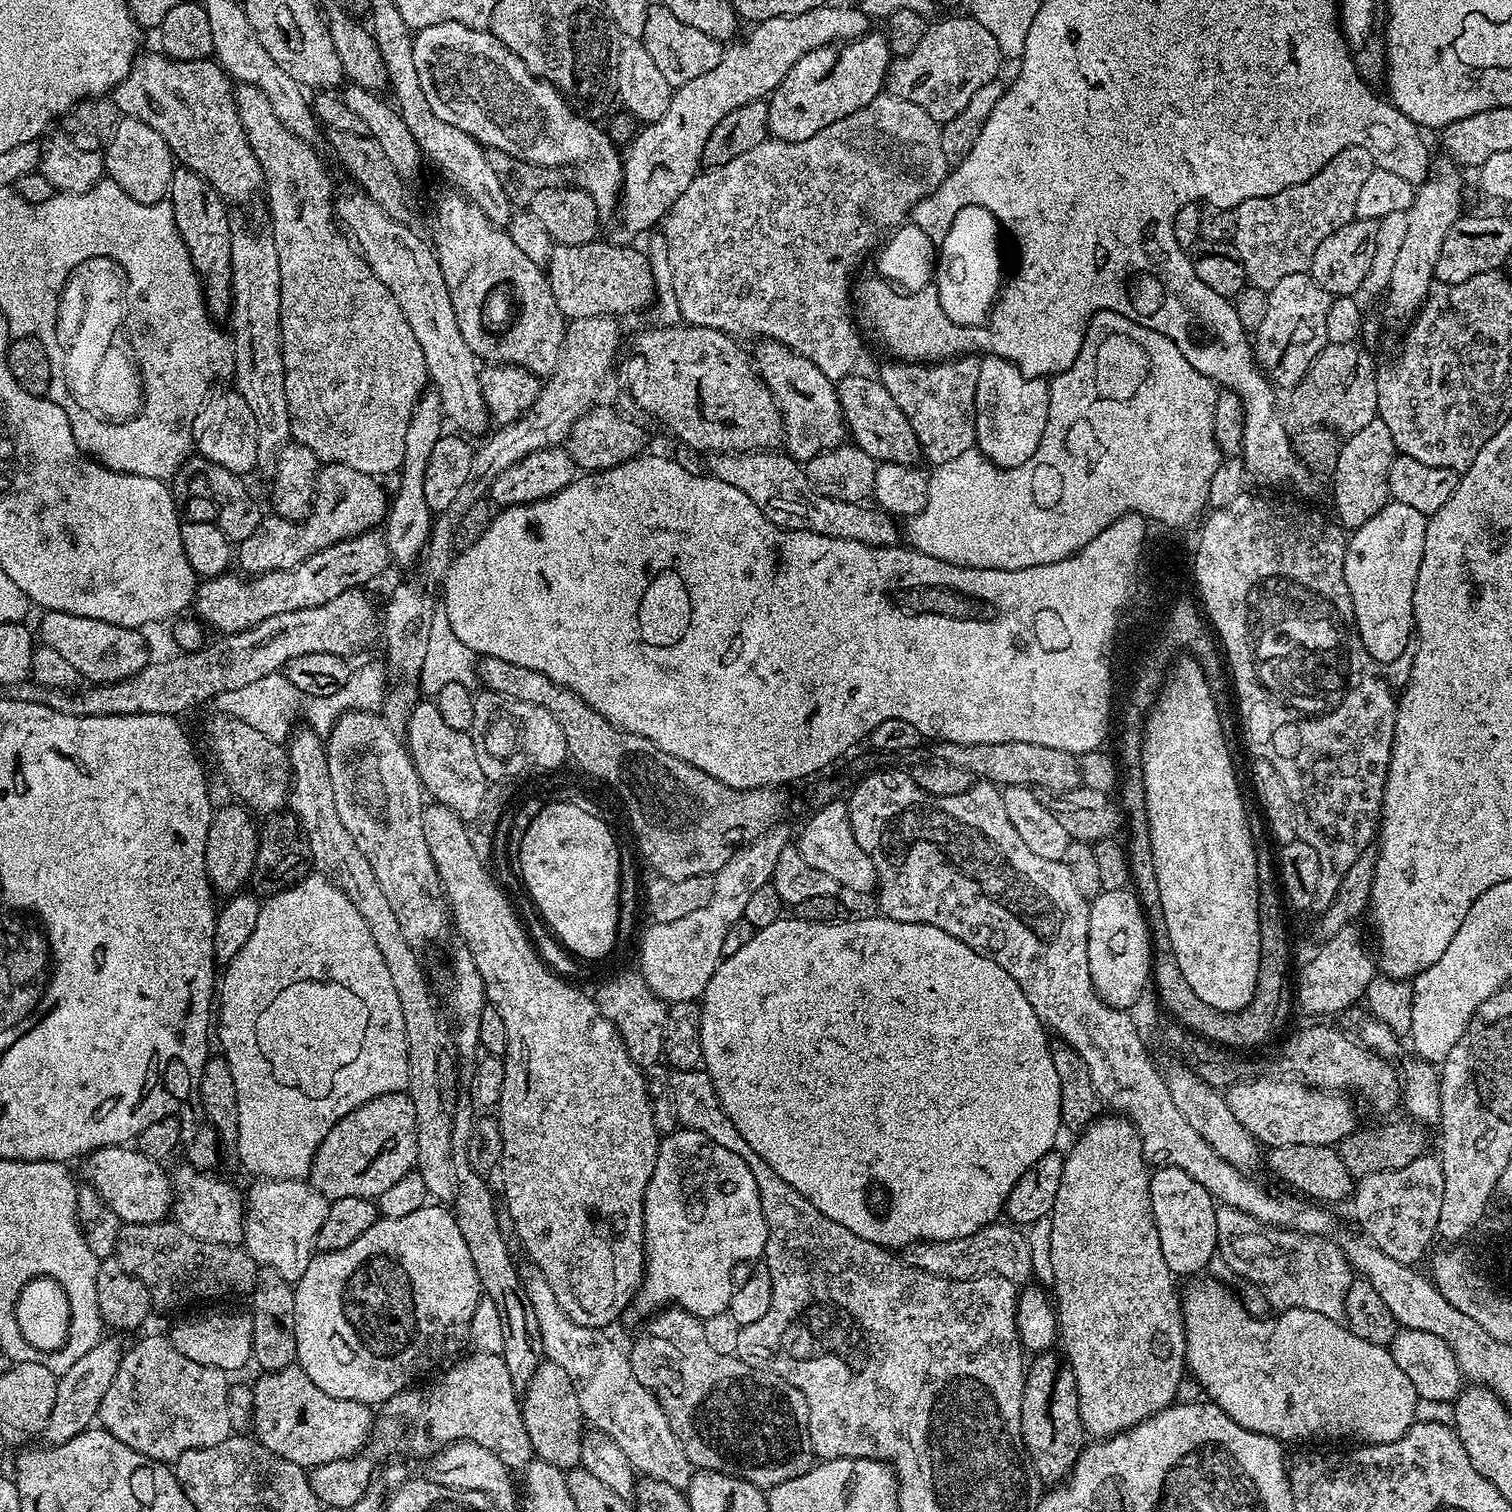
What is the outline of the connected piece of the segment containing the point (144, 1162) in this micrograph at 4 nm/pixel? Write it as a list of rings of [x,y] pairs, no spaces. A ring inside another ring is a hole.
[[[117,1146],[89,1152],[83,1164],[84,1176],[88,1179],[85,1181],[98,1193],[102,1202],[114,1210],[121,1225],[159,1224],[171,1213],[172,1182],[161,1161],[151,1160],[135,1147]]]

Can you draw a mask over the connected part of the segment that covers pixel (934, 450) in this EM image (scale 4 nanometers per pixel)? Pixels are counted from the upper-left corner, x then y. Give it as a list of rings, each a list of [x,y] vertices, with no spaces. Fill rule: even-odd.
[[[961,354],[951,360],[939,362],[905,362],[893,359],[892,364],[884,364],[878,371],[878,379],[890,390],[890,398],[898,402],[902,414],[910,422],[910,430],[920,443],[923,459],[935,466],[942,462],[950,462],[950,458],[958,458],[962,450],[973,447],[976,438],[976,386],[978,384],[978,366],[980,360],[972,354]]]

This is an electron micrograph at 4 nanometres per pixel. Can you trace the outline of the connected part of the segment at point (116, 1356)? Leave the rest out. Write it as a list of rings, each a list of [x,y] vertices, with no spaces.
[[[101,1338],[94,1346],[94,1350],[82,1354],[82,1358],[78,1358],[78,1362],[74,1362],[74,1366],[66,1370],[66,1374],[58,1377],[54,1410],[50,1410],[50,1418],[42,1433],[45,1445],[61,1444],[88,1431],[99,1417],[102,1398],[106,1398],[106,1390],[110,1390],[110,1382],[114,1382],[114,1374],[118,1374],[122,1355],[119,1342],[108,1339]]]

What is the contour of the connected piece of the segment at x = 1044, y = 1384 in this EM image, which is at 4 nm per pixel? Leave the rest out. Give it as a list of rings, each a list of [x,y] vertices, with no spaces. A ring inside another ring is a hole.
[[[1045,1350],[1035,1353],[1025,1369],[1025,1378],[1021,1403],[1021,1431],[1024,1449],[1027,1450],[1028,1458],[1036,1477],[1041,1483],[1048,1486],[1056,1486],[1067,1479],[1075,1464],[1075,1451],[1067,1446],[1059,1444],[1053,1421],[1049,1416],[1049,1402],[1055,1376],[1060,1369],[1060,1362],[1057,1362],[1055,1351]]]

